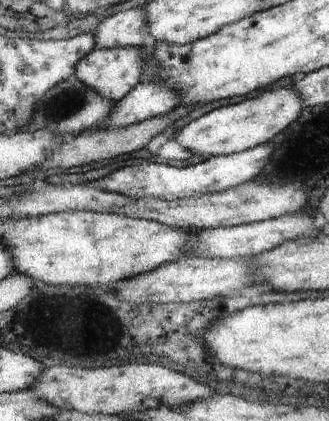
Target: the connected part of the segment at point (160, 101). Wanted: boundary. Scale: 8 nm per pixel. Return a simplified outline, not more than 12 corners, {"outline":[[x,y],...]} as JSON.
{"outline":[[141,80],[101,127],[127,127],[178,108],[175,91]]}

